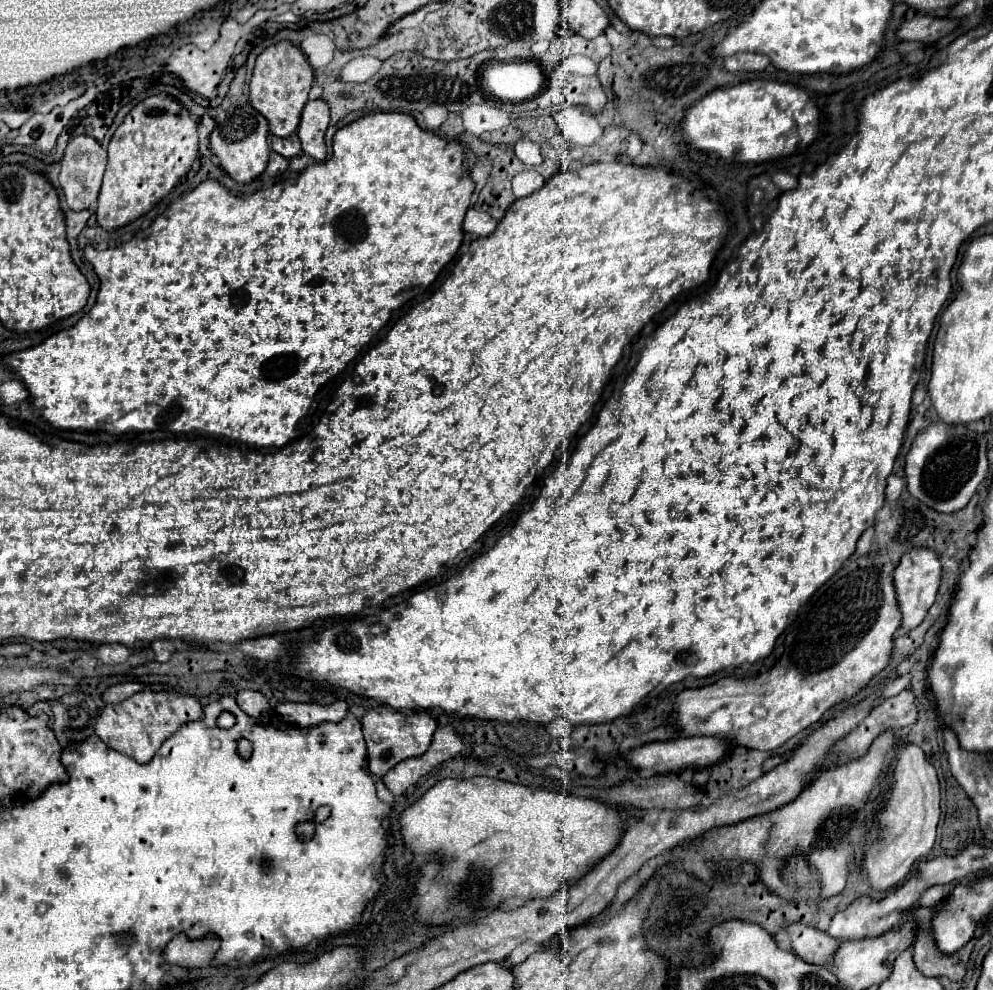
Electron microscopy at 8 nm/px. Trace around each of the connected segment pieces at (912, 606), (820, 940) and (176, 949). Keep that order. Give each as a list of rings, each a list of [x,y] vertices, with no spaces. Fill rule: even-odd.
[[[913,549],[913,553],[907,553],[905,557],[901,557],[901,561],[899,561],[899,565],[895,567],[895,573],[893,573],[897,607],[899,607],[899,613],[901,613],[901,627],[899,629],[913,629],[923,621],[923,617],[927,615],[927,609],[935,601],[939,579],[941,579],[941,563],[939,563],[939,559],[933,551]]]
[[[789,923],[785,925],[785,931],[791,935],[793,953],[799,955],[807,963],[825,963],[833,955],[833,949],[841,941],[829,937],[823,931],[817,931],[815,927],[803,925],[803,923]]]
[[[181,933],[167,943],[163,957],[171,965],[209,967],[211,961],[215,959],[215,953],[219,951],[219,945],[221,941],[213,933],[207,933],[201,939],[189,939]]]

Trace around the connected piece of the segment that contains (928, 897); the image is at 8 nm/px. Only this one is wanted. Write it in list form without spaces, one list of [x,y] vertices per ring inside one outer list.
[[[945,885],[945,887],[933,887],[933,889],[927,889],[921,893],[917,905],[919,907],[933,907],[935,903],[939,903],[943,897],[949,895],[949,891],[953,889],[953,885]]]

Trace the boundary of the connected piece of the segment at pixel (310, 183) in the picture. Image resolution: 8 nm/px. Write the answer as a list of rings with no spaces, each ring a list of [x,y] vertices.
[[[403,113],[365,115],[335,133],[331,159],[309,165],[305,171],[287,177],[273,187],[237,197],[221,183],[209,179],[171,203],[147,229],[137,231],[131,241],[103,251],[87,245],[85,257],[101,279],[93,309],[73,327],[51,335],[41,345],[5,355],[3,363],[21,377],[29,401],[41,411],[43,419],[57,429],[105,431],[111,435],[129,431],[195,433],[207,435],[205,438],[213,437],[218,446],[229,444],[227,439],[231,439],[243,443],[240,447],[283,448],[297,437],[297,423],[307,413],[315,411],[315,395],[321,385],[339,375],[347,363],[357,357],[361,347],[367,345],[389,321],[391,311],[409,301],[417,287],[429,287],[439,271],[453,259],[463,239],[461,221],[471,205],[473,189],[475,185],[463,169],[463,147],[457,141],[445,141],[435,133],[423,131],[413,117]]]

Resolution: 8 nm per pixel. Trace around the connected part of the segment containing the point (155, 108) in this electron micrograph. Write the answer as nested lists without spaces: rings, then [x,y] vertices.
[[[151,95],[135,105],[109,141],[109,163],[97,201],[97,221],[105,229],[121,227],[145,215],[197,159],[197,123],[171,95]]]

